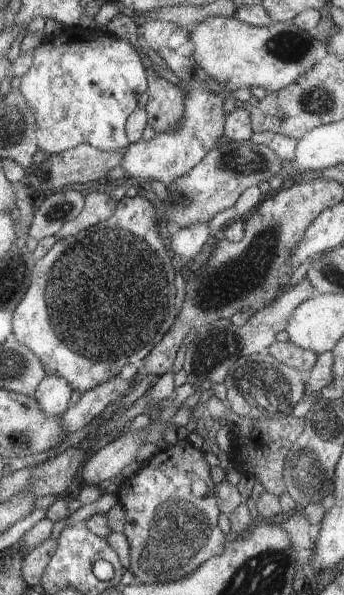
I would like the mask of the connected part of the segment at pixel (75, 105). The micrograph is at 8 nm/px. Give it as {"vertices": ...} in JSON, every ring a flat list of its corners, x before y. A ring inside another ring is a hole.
{"vertices":[[65,27,59,35,48,37,35,48,33,65,21,76,19,89,36,115,36,142,43,151,56,154,81,144,106,152,123,150,130,144,125,121,133,113,139,95,147,89,147,69,139,53,126,41,119,41,101,31]]}

